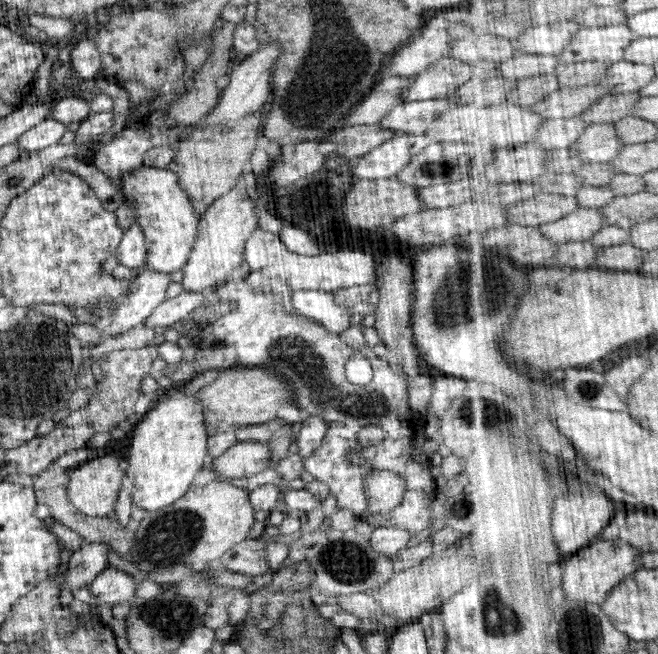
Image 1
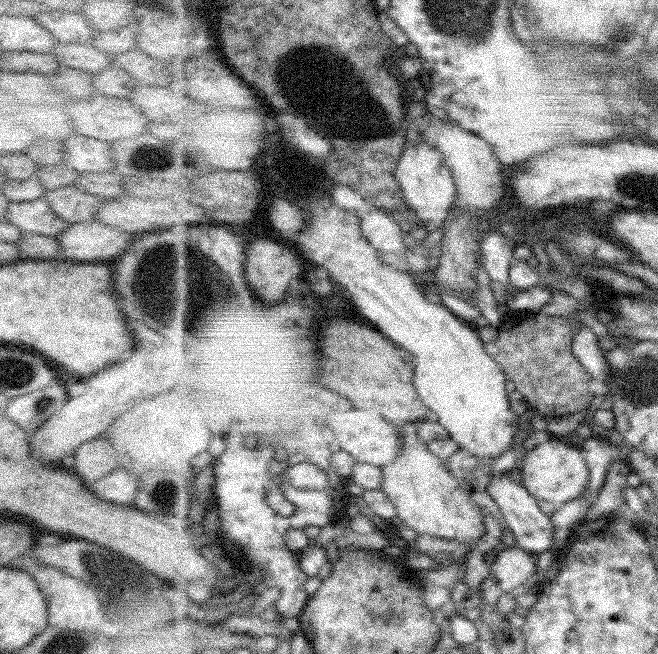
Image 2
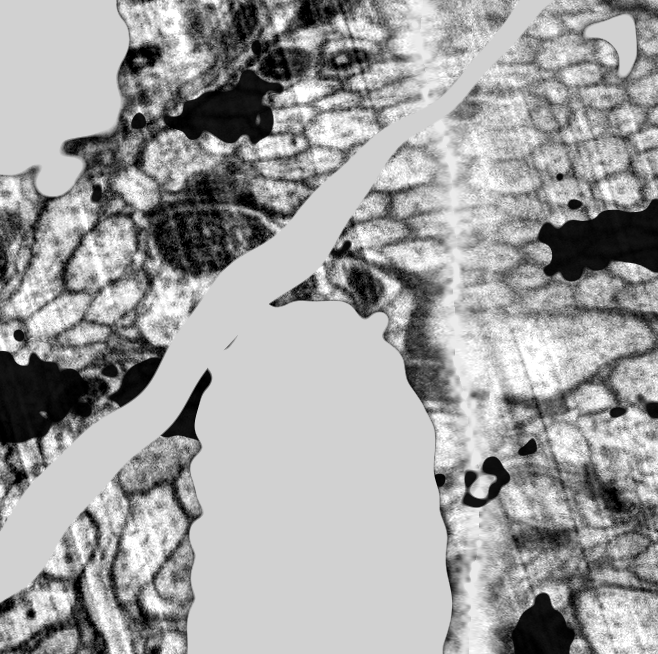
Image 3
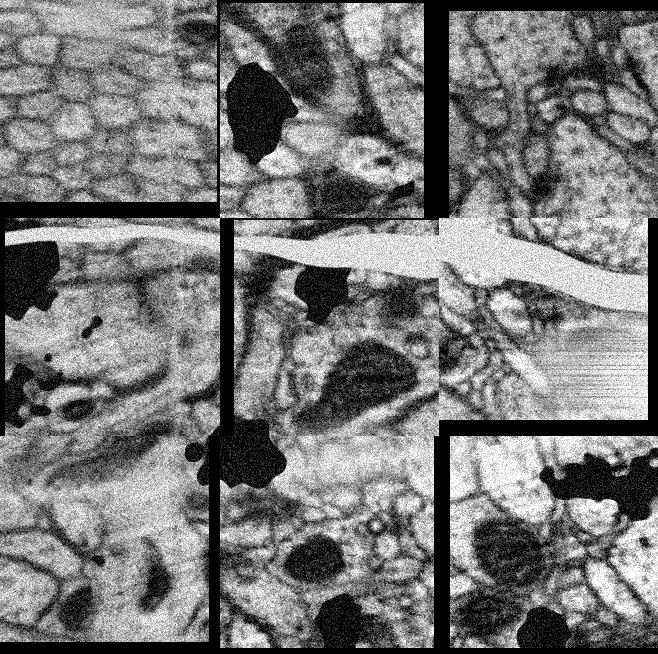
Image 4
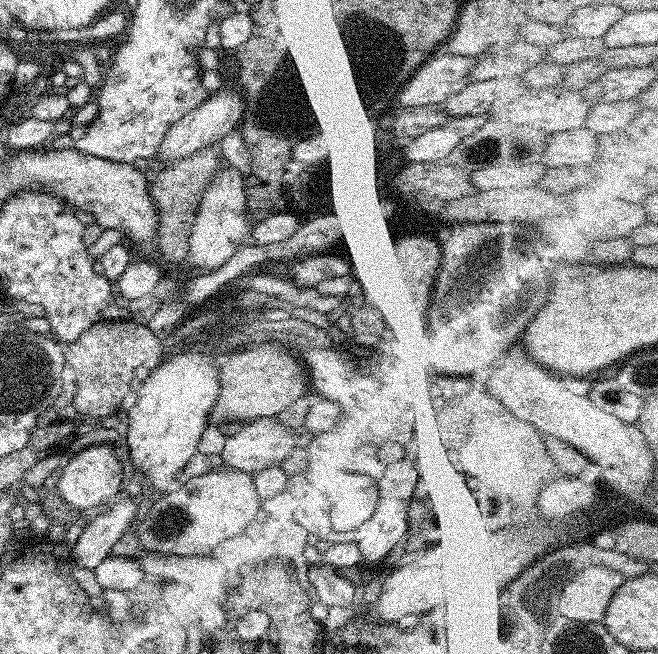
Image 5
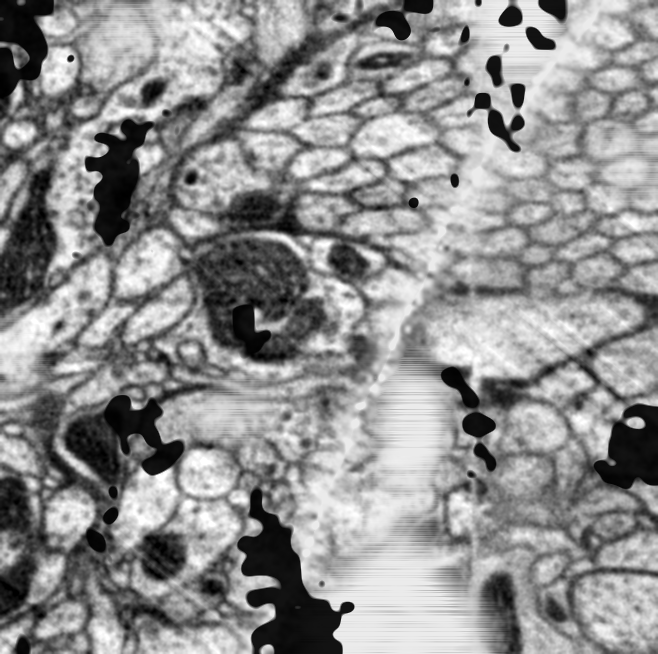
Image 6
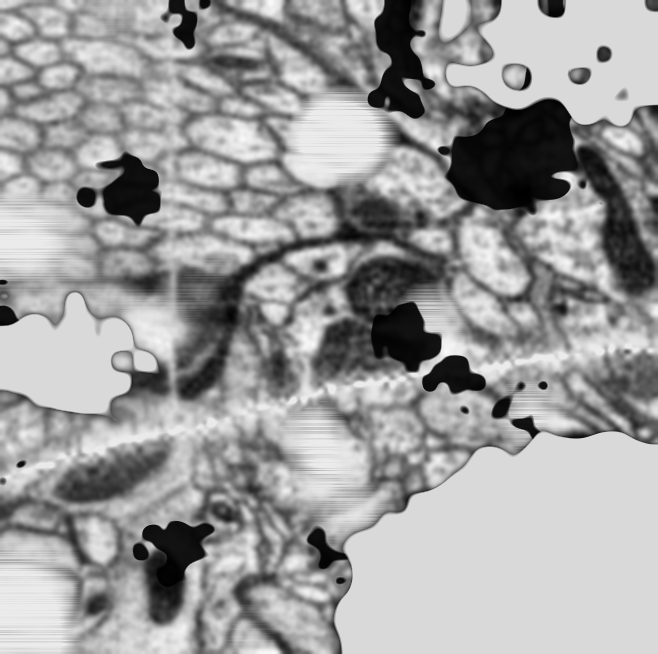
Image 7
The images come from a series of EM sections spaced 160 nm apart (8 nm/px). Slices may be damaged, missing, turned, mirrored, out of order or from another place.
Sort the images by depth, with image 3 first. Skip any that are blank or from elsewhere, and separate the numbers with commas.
3, 6, 7, 4, 1, 5, 2

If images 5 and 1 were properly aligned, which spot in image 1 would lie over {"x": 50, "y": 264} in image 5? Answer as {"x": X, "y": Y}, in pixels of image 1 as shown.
{"x": 75, "y": 262}

